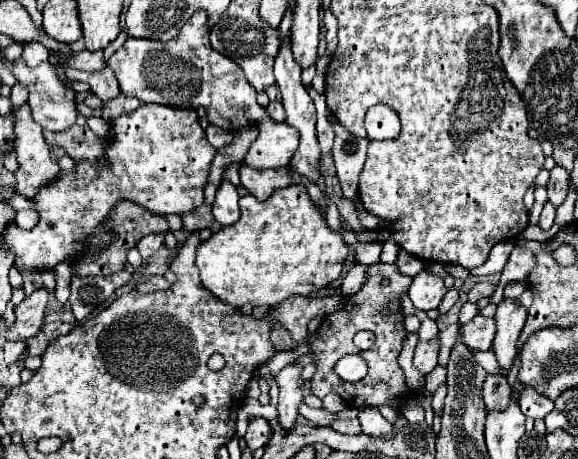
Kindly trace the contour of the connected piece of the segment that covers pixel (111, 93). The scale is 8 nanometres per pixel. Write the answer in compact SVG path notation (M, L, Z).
M62 66L68 74L70 80L80 80L80 82L86 82L90 84L92 92L106 103L113 98L116 98L120 94L120 88L118 88L118 80L114 76L114 72L110 68L106 70L100 70L100 72L82 72L82 70L76 70L76 68L66 68Z

